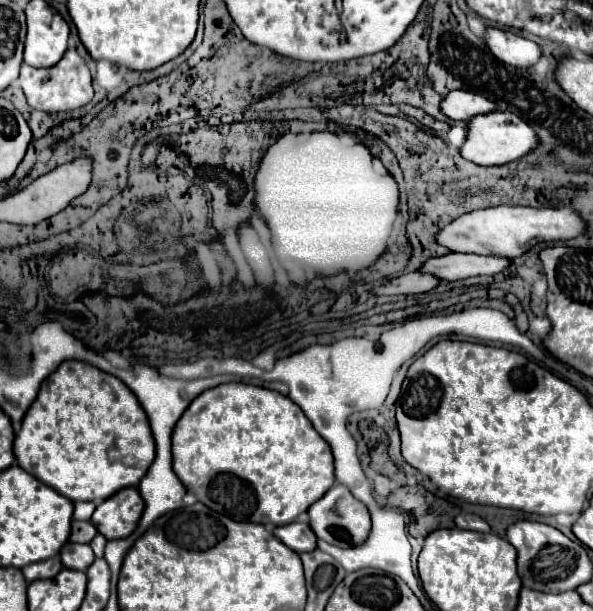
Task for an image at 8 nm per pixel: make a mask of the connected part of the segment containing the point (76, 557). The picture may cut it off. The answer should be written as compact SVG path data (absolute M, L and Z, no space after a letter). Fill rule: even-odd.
M68 542L62 546L60 550L60 560L64 564L64 568L72 568L72 570L88 570L90 562L94 562L94 552L90 548L90 544L74 544Z

